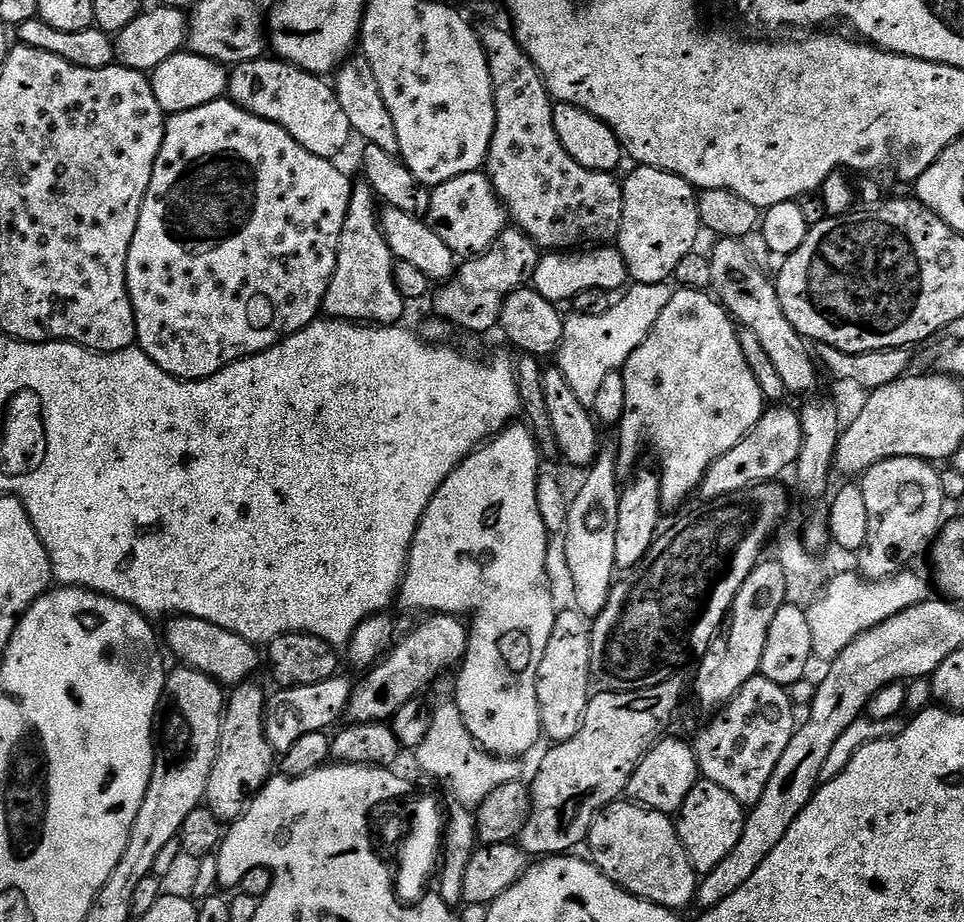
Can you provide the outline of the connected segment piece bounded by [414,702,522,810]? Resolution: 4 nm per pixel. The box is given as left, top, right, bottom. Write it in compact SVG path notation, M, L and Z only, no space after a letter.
M452 702L440 704L437 708L435 706L431 713L429 732L420 747L415 750L414 757L426 775L441 780L452 791L451 799L455 803L464 804L473 810L479 808L490 794L494 794L498 786L519 781L522 776L519 759L493 756L477 744L470 730L466 730L460 712Z

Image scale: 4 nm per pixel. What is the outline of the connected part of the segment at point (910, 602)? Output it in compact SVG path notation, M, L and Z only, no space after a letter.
M905 570L894 576L881 580L865 580L859 571L840 573L832 576L824 589L819 589L818 595L807 605L806 611L810 622L810 642L812 654L817 661L831 662L854 642L866 630L894 618L912 606L918 606L929 599L928 584L913 570Z

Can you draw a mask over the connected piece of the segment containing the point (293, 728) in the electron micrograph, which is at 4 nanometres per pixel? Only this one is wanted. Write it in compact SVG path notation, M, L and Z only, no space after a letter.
M343 674L332 676L326 682L318 682L314 686L298 686L297 688L280 688L266 704L264 729L272 751L283 754L290 750L298 738L306 734L328 730L336 719L343 717L351 697L353 681L348 681Z

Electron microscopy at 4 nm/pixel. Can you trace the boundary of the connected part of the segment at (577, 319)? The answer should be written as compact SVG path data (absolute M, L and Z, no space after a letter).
M668 282L633 283L623 293L625 296L621 300L617 299L610 310L606 310L606 314L572 314L565 319L560 350L555 353L554 360L566 382L570 382L574 394L578 394L578 402L582 402L582 406L591 409L594 398L598 398L598 390L602 387L606 374L621 371L630 354L634 354L634 350L642 346L654 322L658 322L658 314L662 314L662 310L666 310L666 305L670 303L673 291L673 285Z

